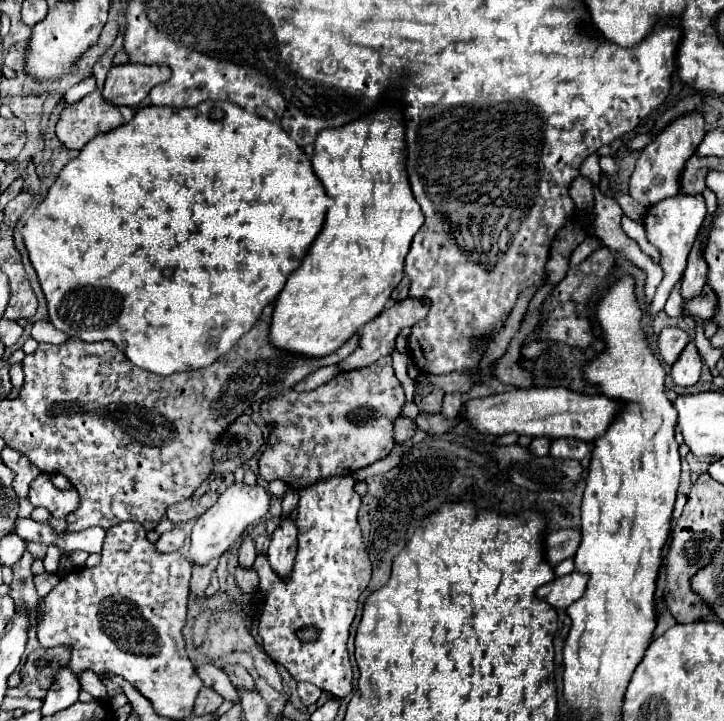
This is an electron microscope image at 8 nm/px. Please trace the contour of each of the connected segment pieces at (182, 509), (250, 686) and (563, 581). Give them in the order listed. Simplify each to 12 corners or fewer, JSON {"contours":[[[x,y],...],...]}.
{"contours":[[[217,492],[184,500],[168,508],[168,518],[182,524],[204,514],[216,500]],[[226,666],[236,690],[258,692],[254,678],[242,666]],[[588,576],[554,578],[536,590],[550,606],[566,608],[582,596]]]}

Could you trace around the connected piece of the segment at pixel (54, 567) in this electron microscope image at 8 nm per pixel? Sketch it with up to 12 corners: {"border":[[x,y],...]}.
{"border":[[48,546],[44,566],[48,574],[58,574],[60,550]]}

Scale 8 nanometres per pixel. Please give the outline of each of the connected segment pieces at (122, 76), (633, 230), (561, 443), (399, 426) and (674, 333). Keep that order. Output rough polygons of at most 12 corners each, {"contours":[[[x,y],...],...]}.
{"contours":[[[112,66],[102,96],[136,106],[170,78],[168,66]],[[622,216],[622,230],[640,246],[654,262],[660,254],[652,254],[646,230],[640,222]],[[558,438],[550,446],[554,458],[582,460],[590,444]],[[398,416],[394,434],[398,442],[412,438],[416,424],[408,416]],[[680,328],[658,334],[664,364],[672,366],[690,336]]]}

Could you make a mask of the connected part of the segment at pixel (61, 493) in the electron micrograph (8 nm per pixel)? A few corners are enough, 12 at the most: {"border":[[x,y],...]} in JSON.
{"border":[[48,474],[32,480],[28,500],[66,518],[80,504],[74,488],[58,490]]}

